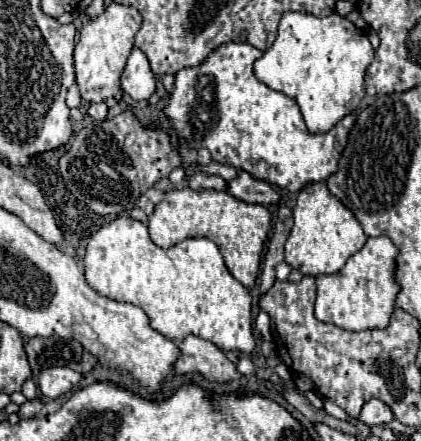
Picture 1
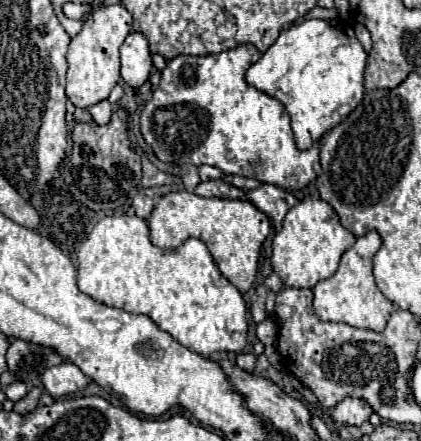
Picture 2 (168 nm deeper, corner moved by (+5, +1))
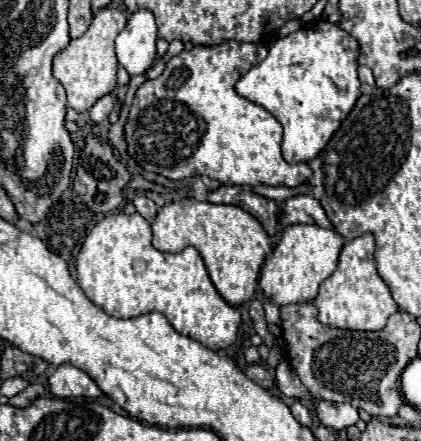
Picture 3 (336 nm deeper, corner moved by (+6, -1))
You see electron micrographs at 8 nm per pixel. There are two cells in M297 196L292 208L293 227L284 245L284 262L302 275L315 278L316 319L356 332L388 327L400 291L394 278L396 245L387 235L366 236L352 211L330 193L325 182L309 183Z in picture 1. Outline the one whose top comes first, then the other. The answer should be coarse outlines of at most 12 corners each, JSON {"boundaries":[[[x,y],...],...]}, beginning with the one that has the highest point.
{"boundaries":[[[325,182],[297,195],[284,262],[333,275],[368,236]],[[370,237],[318,275],[314,315],[348,331],[385,329],[398,249]]]}

